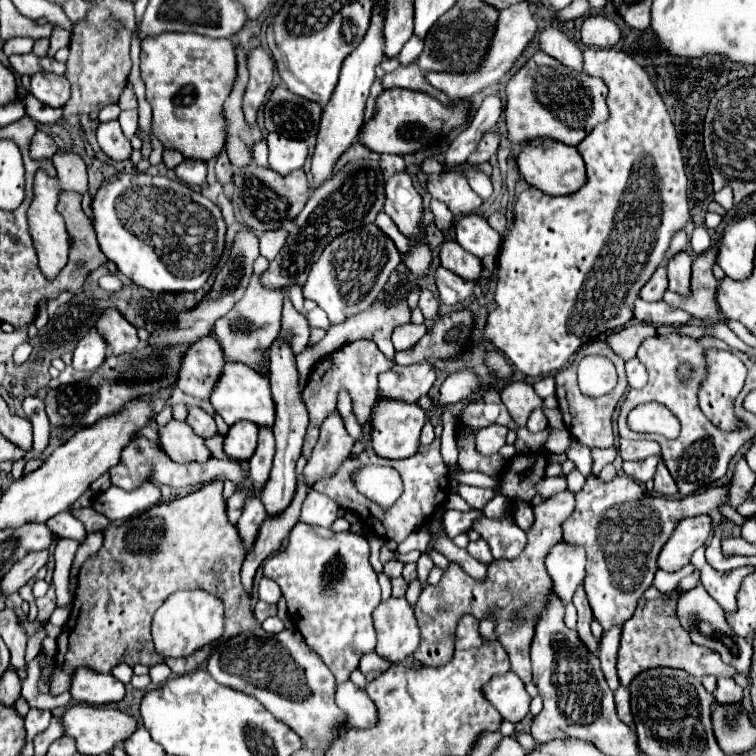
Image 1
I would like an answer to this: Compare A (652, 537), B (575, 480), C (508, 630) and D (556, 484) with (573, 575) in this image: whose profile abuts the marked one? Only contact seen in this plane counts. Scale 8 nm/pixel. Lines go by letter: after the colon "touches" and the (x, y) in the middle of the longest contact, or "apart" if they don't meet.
A: touches (585, 556)
B: apart
C: touches (545, 566)
D: apart

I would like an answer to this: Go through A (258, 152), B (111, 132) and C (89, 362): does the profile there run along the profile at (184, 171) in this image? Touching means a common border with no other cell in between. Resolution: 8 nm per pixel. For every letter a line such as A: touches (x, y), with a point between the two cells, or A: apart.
A: apart
B: apart
C: apart

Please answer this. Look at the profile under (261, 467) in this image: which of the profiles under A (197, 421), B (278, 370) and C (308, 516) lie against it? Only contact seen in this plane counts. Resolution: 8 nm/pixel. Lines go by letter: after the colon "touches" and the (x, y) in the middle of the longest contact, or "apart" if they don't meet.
A: apart
B: touches (272, 461)
C: apart

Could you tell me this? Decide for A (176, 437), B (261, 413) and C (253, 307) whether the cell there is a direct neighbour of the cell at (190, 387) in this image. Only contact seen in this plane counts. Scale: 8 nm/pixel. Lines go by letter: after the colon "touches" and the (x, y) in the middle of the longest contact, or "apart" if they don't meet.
A: apart
B: touches (217, 381)
C: touches (221, 347)

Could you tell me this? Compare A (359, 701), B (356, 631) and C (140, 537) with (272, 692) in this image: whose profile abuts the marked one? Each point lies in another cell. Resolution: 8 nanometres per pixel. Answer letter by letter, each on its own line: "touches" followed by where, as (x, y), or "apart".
A: touches (341, 708)
B: touches (316, 654)
C: touches (240, 633)

